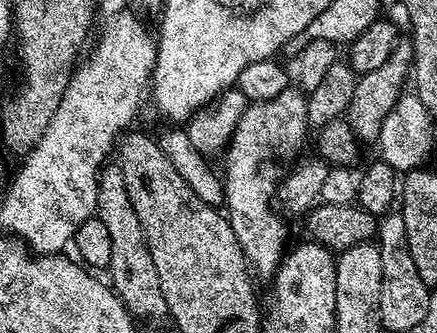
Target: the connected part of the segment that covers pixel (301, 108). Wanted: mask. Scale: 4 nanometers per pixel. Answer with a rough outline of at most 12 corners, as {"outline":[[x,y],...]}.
{"outline":[[307,95],[250,102],[225,151],[224,210],[255,275],[287,253],[270,162],[299,157]]}

